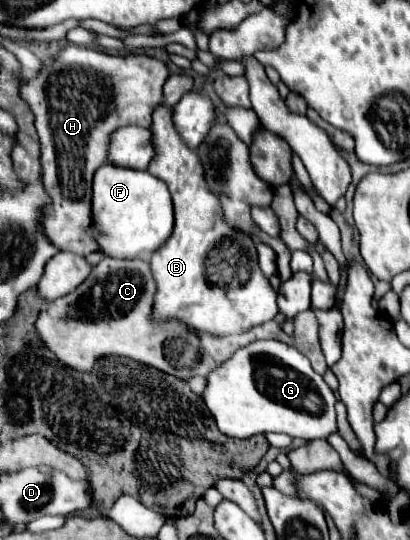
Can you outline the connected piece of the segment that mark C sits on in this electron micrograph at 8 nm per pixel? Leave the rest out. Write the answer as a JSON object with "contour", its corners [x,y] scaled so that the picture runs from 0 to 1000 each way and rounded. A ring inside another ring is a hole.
{"contour":[[[354,476],[300,483],[300,487],[290,487],[285,480],[246,480],[237,491],[227,491],[222,509],[183,539],[173,539],[149,554],[124,557],[95,576],[85,609],[95,628],[110,635],[110,643],[149,672],[202,691],[217,691],[232,669],[261,657],[290,657],[290,661],[305,657],[324,669],[368,676],[437,702],[466,694],[500,698],[505,687],[544,672],[544,665],[554,665],[563,650],[627,628],[676,628],[700,639],[715,639],[759,669],[759,680],[778,694],[788,694],[802,683],[783,650],[778,594],[759,572],[720,587],[715,624],[695,620],[671,594],[627,602],[622,609],[588,620],[520,624],[505,617],[466,613],[461,606],[446,606],[446,598],[437,594],[402,594],[373,602],[363,591],[373,543],[378,543],[378,524],[368,517],[363,483]]]}

